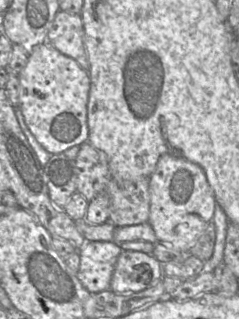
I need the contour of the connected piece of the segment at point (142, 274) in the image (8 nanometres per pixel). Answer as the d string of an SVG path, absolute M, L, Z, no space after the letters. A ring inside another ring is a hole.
M122 250L110 282L110 290L118 294L138 293L162 282L162 264L153 256L139 251Z

